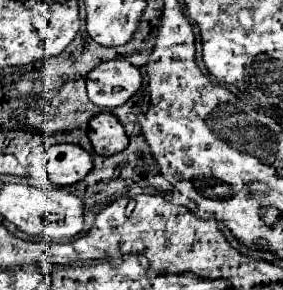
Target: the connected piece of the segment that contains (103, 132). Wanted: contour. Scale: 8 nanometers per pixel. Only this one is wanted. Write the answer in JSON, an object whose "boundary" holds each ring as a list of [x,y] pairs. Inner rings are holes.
{"boundary":[[[99,113],[89,123],[89,139],[97,155],[115,155],[127,149],[129,137],[123,125],[111,113]]]}

